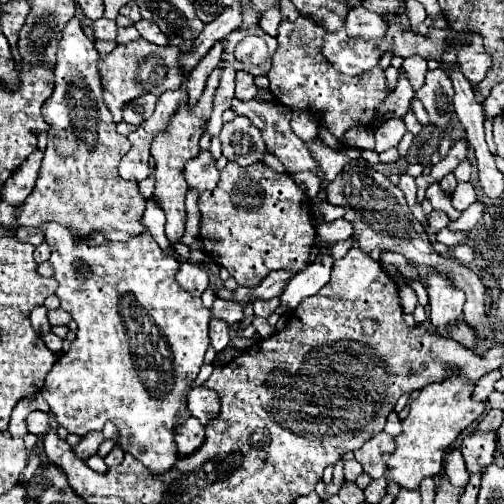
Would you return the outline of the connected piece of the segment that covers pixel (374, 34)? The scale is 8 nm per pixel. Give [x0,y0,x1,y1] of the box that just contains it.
[345,7,387,39]

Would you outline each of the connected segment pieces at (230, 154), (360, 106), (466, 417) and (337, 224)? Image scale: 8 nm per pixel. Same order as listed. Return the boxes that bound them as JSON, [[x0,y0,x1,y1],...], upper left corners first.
[[219,117,267,167],[267,17,389,141],[385,375,485,489],[317,219,353,243]]

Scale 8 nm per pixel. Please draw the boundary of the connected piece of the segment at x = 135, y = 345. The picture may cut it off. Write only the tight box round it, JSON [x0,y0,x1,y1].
[43,223,211,473]

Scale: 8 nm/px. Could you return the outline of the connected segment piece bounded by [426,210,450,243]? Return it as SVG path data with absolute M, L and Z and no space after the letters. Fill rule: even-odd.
M433 210L430 216L427 219L427 234L430 237L429 240L431 243L435 243L435 235L444 227L449 224L449 217L447 214L440 210Z

